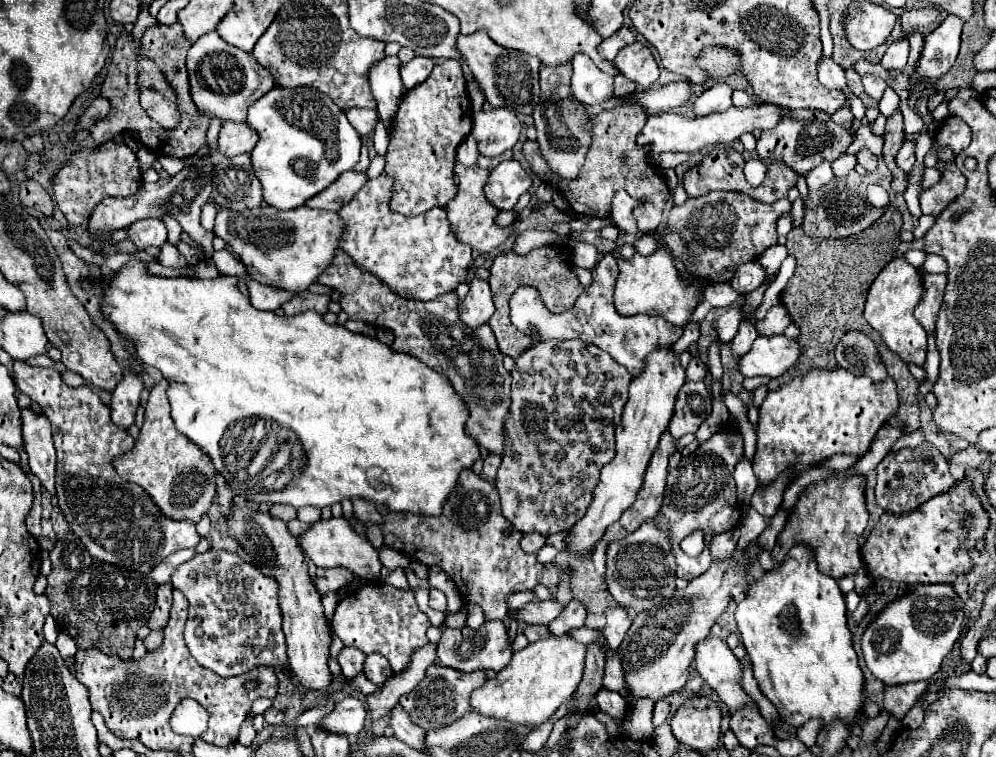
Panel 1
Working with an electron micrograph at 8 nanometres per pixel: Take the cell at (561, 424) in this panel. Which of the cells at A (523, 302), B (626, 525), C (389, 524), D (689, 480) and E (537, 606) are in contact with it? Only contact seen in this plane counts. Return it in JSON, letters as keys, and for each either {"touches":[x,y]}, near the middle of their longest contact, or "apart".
{"A":{"touches":[594,346]},"B":"apart","C":{"touches":[503,514]},"D":"apart","E":"apart"}

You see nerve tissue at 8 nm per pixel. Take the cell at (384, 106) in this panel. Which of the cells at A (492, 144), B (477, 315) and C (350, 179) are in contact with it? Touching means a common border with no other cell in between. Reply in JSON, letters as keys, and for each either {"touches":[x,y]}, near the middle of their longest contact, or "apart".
{"A":"apart","B":"apart","C":"apart"}

